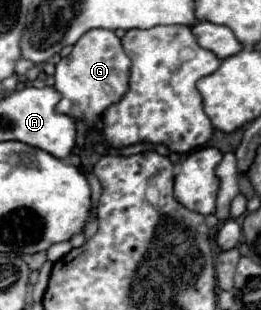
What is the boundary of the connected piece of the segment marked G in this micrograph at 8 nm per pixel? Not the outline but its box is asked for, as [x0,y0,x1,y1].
[54,30,130,128]

